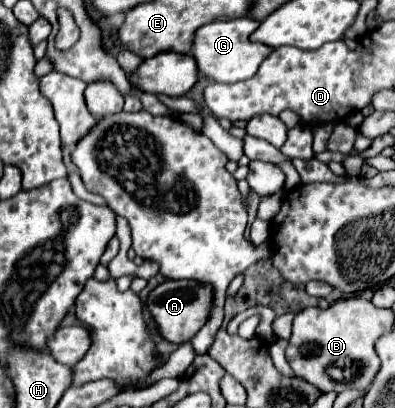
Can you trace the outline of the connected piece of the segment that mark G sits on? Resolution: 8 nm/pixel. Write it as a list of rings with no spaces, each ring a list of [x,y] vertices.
[[[247,16],[227,20],[227,22],[211,22],[211,24],[201,26],[193,38],[193,50],[191,50],[191,54],[197,62],[199,74],[205,76],[209,82],[221,82],[221,84],[231,84],[231,82],[251,78],[257,72],[259,64],[271,52],[269,46],[249,42],[249,34],[257,26],[259,26],[259,22],[255,22]]]

